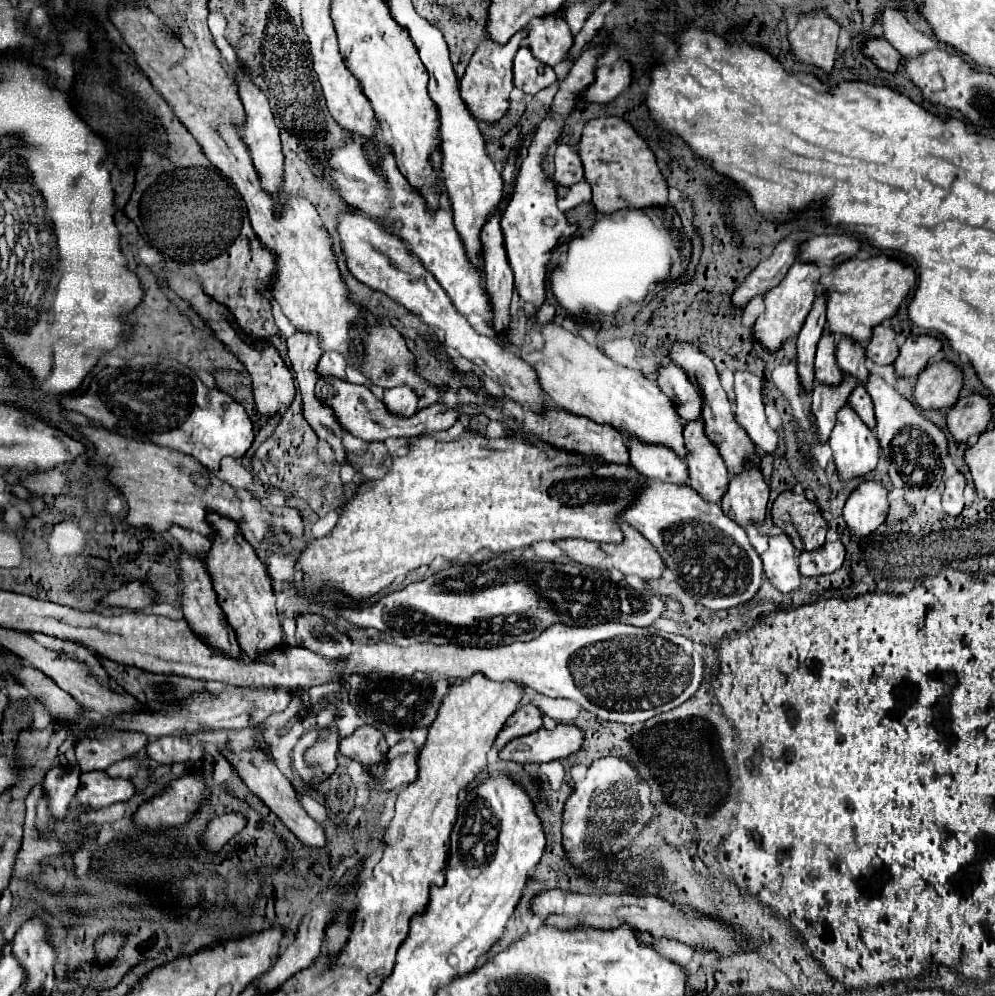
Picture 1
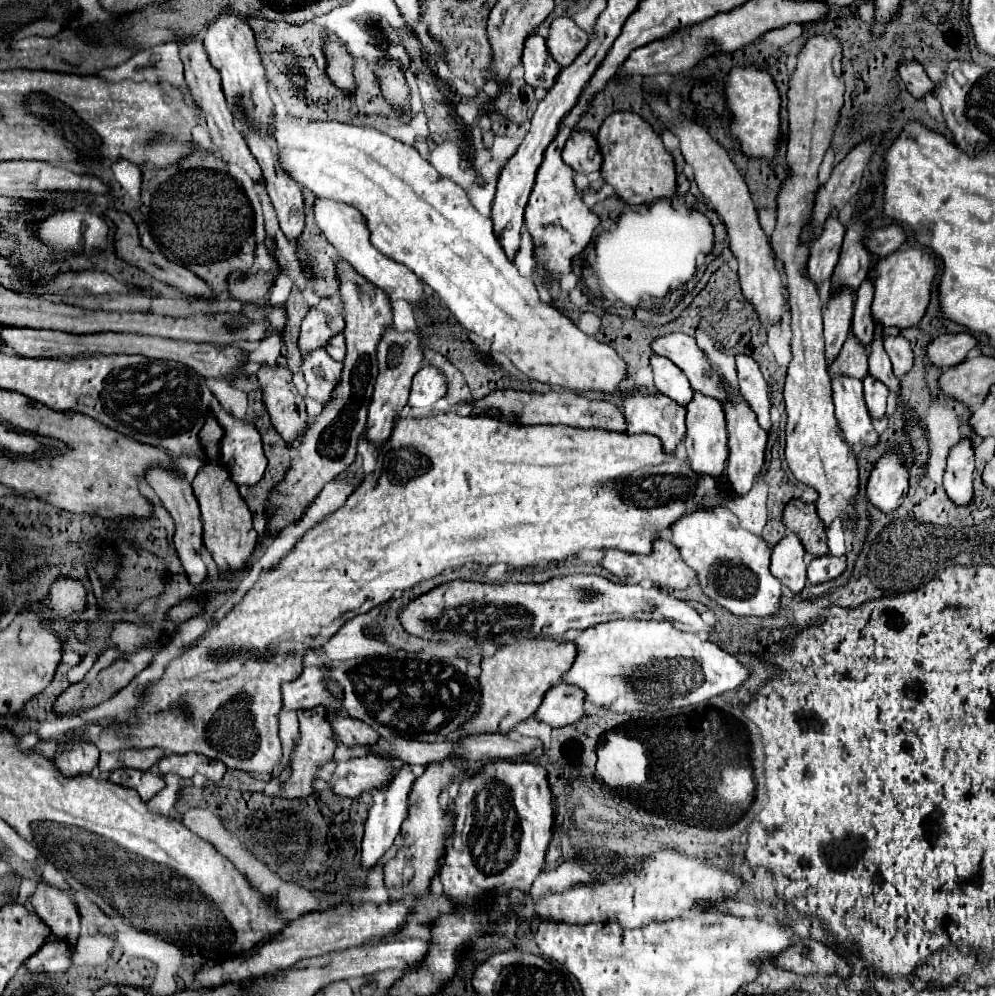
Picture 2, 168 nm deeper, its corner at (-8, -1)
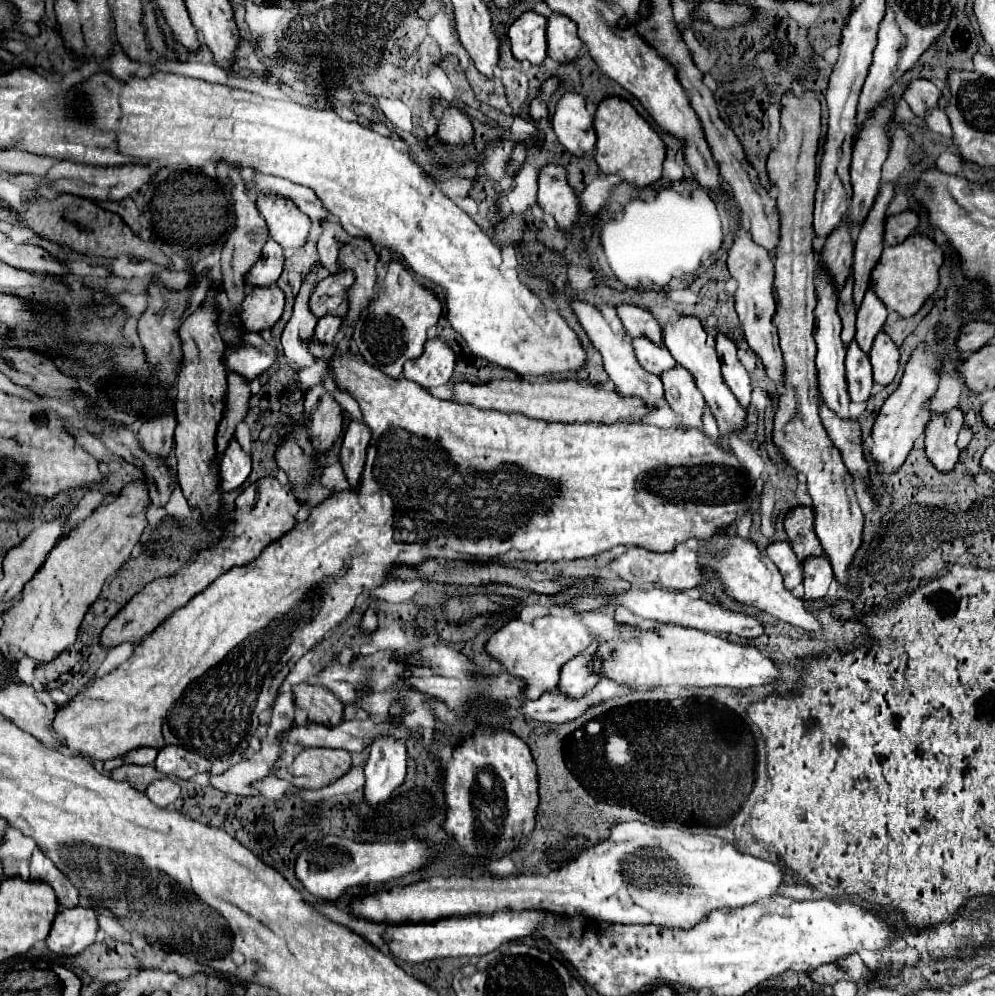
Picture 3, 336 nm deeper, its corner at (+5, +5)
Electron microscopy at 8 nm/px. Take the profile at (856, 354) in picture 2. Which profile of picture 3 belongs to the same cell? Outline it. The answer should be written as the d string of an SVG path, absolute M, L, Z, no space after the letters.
M849 277L841 295L839 295L839 301L837 301L837 313L841 317L841 325L843 325L843 331L841 331L841 339L843 339L843 345L849 347L849 343L853 341L853 335L855 335L855 307L853 307L853 299L851 299L851 287L853 287L853 279Z

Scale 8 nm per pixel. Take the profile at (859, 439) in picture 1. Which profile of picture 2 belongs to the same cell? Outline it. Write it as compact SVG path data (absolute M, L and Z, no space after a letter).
M836 375L832 379L832 391L834 391L836 417L840 421L840 429L846 443L850 443L850 447L860 441L874 445L878 441L878 433L874 431L870 413L866 411L864 405L862 381L848 375Z

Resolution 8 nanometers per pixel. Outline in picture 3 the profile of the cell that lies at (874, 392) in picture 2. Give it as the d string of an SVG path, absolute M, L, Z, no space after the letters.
M855 341L847 349L845 359L847 369L847 385L849 385L849 397L853 403L863 403L871 397L873 387L873 373L869 357L855 345Z

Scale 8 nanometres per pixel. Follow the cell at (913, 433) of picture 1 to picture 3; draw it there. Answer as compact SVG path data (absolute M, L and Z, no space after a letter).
M867 289L865 299L857 311L857 333L855 333L855 341L861 347L861 351L869 353L871 343L875 339L875 335L881 331L883 323L887 319L887 309L885 305L877 299L877 295Z

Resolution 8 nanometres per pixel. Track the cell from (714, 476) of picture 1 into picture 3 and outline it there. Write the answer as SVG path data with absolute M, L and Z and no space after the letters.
M677 365L675 369L663 373L661 381L665 385L665 399L669 407L681 417L679 429L703 429L705 399L695 387L695 381L689 371Z

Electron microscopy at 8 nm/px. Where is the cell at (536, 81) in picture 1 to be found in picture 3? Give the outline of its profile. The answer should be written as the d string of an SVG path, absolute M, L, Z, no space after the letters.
M529 11L523 13L509 27L511 51L517 61L529 61L531 65L541 65L547 57L545 45L545 17Z

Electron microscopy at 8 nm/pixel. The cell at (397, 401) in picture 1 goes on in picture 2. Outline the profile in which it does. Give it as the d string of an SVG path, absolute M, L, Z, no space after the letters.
M424 365L412 381L412 391L410 391L407 406L416 406L424 409L424 415L432 410L432 406L438 399L446 395L446 377L440 369L434 365Z

